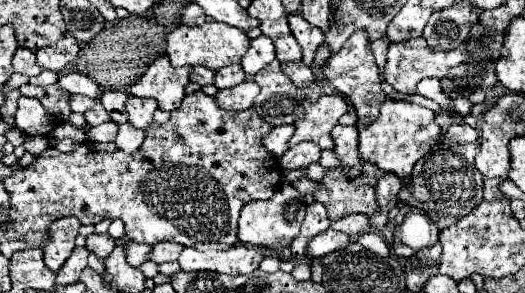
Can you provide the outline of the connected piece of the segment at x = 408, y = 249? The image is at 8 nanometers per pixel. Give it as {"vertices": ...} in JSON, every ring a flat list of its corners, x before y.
{"vertices":[[409,209,401,225,395,229,395,239,393,239,393,253,397,257,411,257,415,251,427,249,435,245,439,239,437,225,429,221,425,211,421,209]]}

